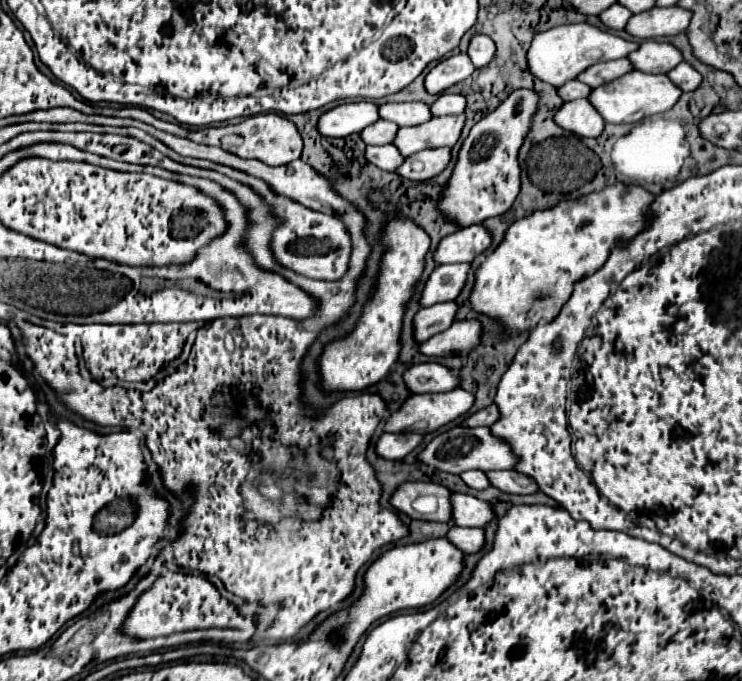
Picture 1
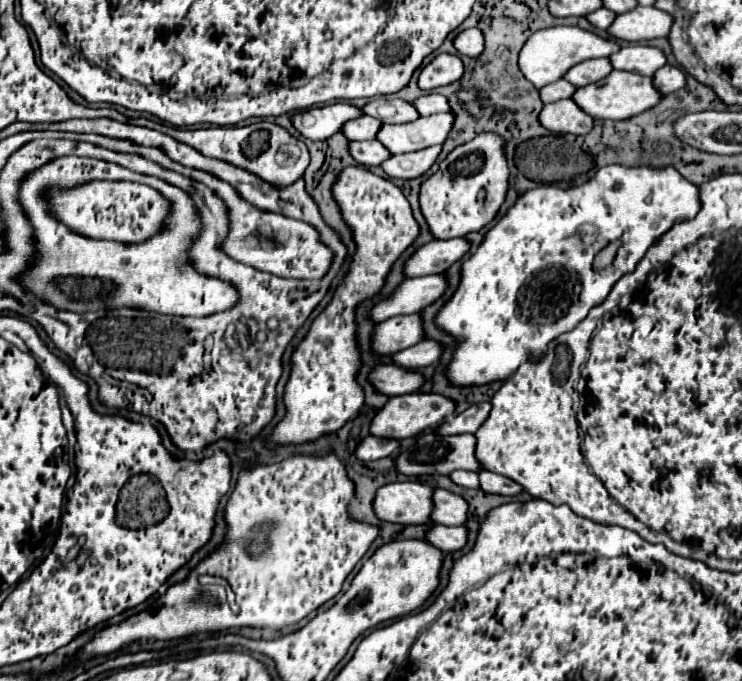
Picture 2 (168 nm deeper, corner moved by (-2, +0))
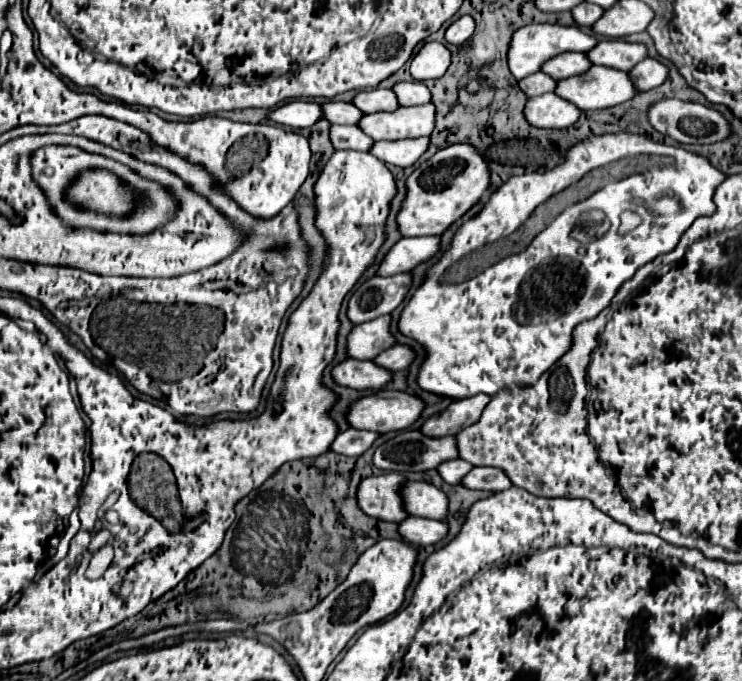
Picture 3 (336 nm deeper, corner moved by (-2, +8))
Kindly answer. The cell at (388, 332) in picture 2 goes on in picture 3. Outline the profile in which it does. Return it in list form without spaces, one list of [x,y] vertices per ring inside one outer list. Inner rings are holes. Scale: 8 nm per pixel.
[[[380,316],[352,328],[346,340],[346,354],[354,360],[374,360],[390,346],[394,346],[394,338],[390,334],[390,316]]]

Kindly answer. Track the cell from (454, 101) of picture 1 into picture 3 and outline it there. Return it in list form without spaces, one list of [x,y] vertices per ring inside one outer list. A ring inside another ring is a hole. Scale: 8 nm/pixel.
[[[396,82],[392,92],[398,98],[400,106],[416,106],[416,104],[428,104],[430,102],[430,90],[422,82]]]

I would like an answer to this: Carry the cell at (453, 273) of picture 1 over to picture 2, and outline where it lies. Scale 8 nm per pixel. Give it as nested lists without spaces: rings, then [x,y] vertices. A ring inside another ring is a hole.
[[[446,274],[406,278],[388,300],[382,300],[372,308],[370,316],[374,322],[382,322],[396,314],[420,312],[422,308],[426,308],[426,306],[434,304],[438,298],[442,298],[446,290],[448,290]]]

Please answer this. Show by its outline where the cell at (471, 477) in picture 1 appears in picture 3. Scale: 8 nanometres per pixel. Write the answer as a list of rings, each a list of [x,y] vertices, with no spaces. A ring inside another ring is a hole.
[[[456,458],[456,460],[450,460],[450,462],[442,462],[436,470],[438,470],[438,474],[442,476],[444,482],[460,484],[460,480],[472,470],[472,466],[468,462],[464,462],[464,460]]]

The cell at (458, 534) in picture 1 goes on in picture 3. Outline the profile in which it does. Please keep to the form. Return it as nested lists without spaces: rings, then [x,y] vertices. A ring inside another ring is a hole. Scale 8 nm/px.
[[[410,516],[398,524],[398,534],[412,546],[430,546],[446,538],[448,526],[440,520]]]

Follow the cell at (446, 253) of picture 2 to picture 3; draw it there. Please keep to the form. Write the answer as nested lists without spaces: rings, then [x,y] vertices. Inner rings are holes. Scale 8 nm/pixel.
[[[426,236],[426,238],[402,238],[398,240],[384,260],[378,266],[378,276],[394,276],[400,272],[410,272],[420,262],[430,260],[440,248],[438,236]]]

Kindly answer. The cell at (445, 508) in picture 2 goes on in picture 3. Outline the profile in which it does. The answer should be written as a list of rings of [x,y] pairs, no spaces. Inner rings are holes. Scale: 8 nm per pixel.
[[[406,480],[402,484],[402,500],[406,500],[406,514],[444,520],[448,514],[448,498],[428,482]]]

